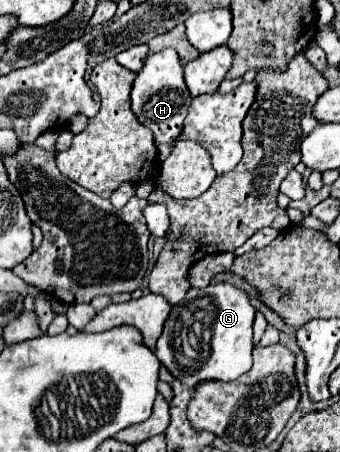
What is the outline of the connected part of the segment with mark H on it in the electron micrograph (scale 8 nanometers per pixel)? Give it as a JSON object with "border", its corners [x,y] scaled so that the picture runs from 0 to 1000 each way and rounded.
{"border":[[[482,106],[476,115],[435,119],[424,150],[400,164],[382,217],[388,217],[388,248],[400,252],[412,274],[447,288],[453,314],[459,319],[506,314],[529,296],[547,243],[565,226],[559,204],[541,186],[529,124],[506,106]]]}

